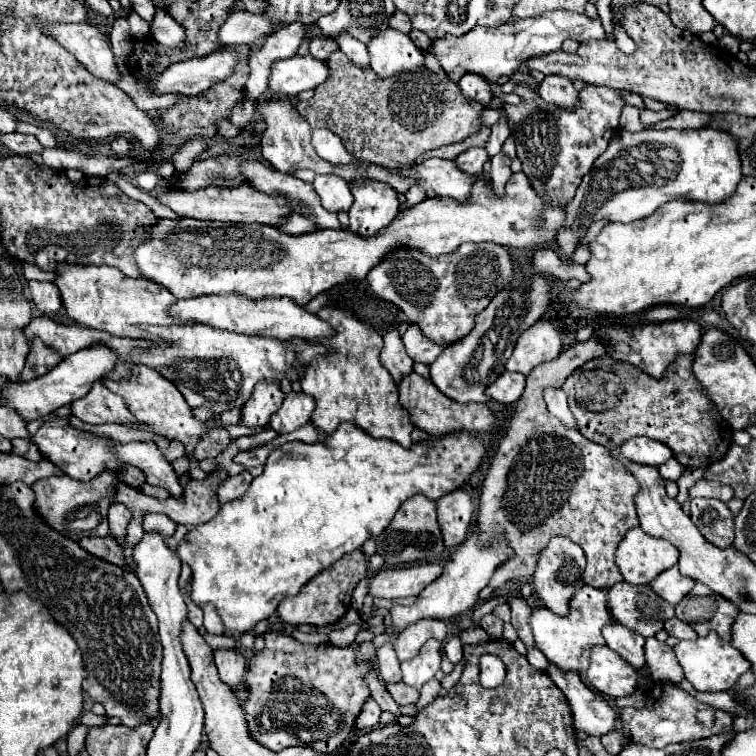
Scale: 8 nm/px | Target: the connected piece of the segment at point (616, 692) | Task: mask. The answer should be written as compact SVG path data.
M606 645L592 647L590 651L590 665L586 671L586 683L600 691L602 695L608 695L612 699L632 695L636 689L638 671L620 659L612 649Z

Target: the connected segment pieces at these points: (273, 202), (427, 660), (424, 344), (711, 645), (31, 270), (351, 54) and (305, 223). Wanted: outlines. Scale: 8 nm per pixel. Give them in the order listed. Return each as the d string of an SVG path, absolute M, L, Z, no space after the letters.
M238 185L234 189L226 189L226 187L206 187L206 189L198 189L198 191L184 191L184 189L164 189L158 197L158 203L170 207L176 215L180 217L192 217L192 219L200 219L200 221L228 221L228 223L260 223L260 225L276 225L280 223L288 211L292 211L288 207L288 203L282 197L274 197L274 195L264 195L260 191L256 191L254 187Z
M434 639L428 641L414 659L402 663L402 681L414 689L422 689L422 685L440 671L440 651L442 643Z
M410 325L410 327L406 329L402 341L404 341L404 347L406 347L408 355L410 355L414 361L420 361L420 363L426 363L426 365L430 365L430 363L444 351L444 347L446 347L446 345L438 345L436 341L428 339L428 337L420 331L420 327L416 327L416 325Z
M714 631L694 641L680 641L674 647L674 653L680 667L684 669L684 677L698 691L728 691L734 687L738 677L750 669L750 663L744 659L744 655L740 655L740 651L736 651L736 647L730 643L722 641Z
M24 263L24 277L26 279L48 279L48 281L54 281L54 273L48 273L48 271L40 271L36 265L30 265L30 263Z
M338 35L336 37L336 43L340 47L340 51L358 67L364 67L368 69L370 67L370 55L368 55L368 49L364 43L360 43L358 39L350 37L350 35Z
M290 213L280 225L276 225L280 231L286 231L286 235L302 235L302 233L310 233L310 231L318 231L318 227L308 221L304 215L300 213Z

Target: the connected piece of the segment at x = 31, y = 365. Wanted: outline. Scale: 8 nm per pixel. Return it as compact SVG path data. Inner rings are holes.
M34 341L30 347L30 353L26 357L26 367L22 371L22 381L32 381L44 373L48 373L52 367L56 367L62 361L62 357L46 347L42 341Z

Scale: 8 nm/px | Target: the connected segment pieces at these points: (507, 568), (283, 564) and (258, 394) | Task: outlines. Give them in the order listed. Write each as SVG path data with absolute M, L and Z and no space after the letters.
M592 335L588 341L576 343L568 351L562 351L556 359L542 363L526 377L526 391L522 399L518 401L508 433L502 439L502 443L498 445L498 451L490 463L490 469L482 485L482 497L480 497L480 515L478 515L480 545L486 547L494 543L498 535L504 535L504 541L514 551L514 557L504 561L494 571L488 583L492 589L502 587L506 581L518 581L518 579L532 577L538 553L544 549L550 537L556 537L556 535L566 535L584 549L586 559L588 559L588 565L584 571L586 585L592 585L598 589L610 589L614 583L622 581L614 555L624 535L630 529L638 527L638 515L636 515L636 505L634 505L634 499L640 493L638 479L634 479L634 475L620 461L616 461L606 447L586 439L584 435L580 435L574 429L566 429L556 417L548 413L546 403L542 399L542 393L546 387L562 387L562 383L574 369L598 357L606 357L606 349L602 345L600 335Z
M342 423L334 435L320 443L284 443L270 453L264 473L254 479L244 497L224 503L214 519L190 527L180 541L178 557L192 569L190 599L198 607L212 603L228 633L248 633L258 621L270 619L284 597L296 595L312 577L334 565L340 557L360 549L370 537L378 537L408 497L422 493L430 499L440 499L454 491L480 465L484 453L482 441L466 431L432 437L414 443L412 449L404 449L388 439L372 441L368 433L352 423Z
M258 383L252 391L248 403L242 407L240 425L244 427L266 427L270 417L280 409L284 401L284 393L276 383Z

